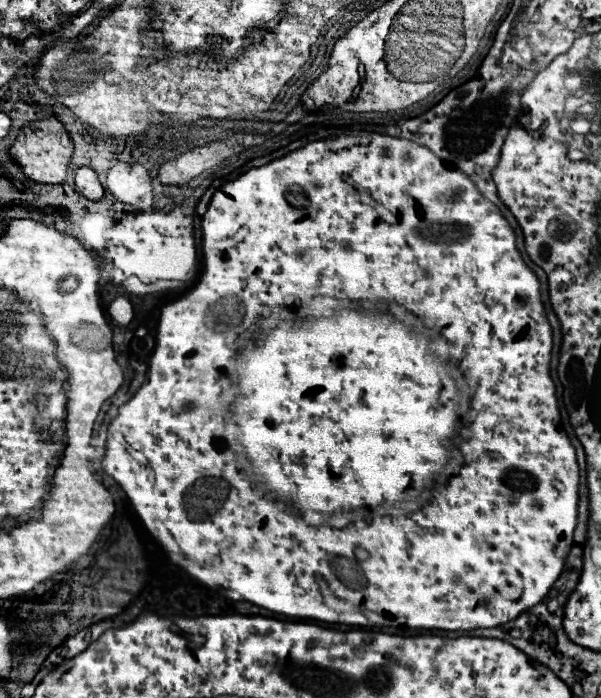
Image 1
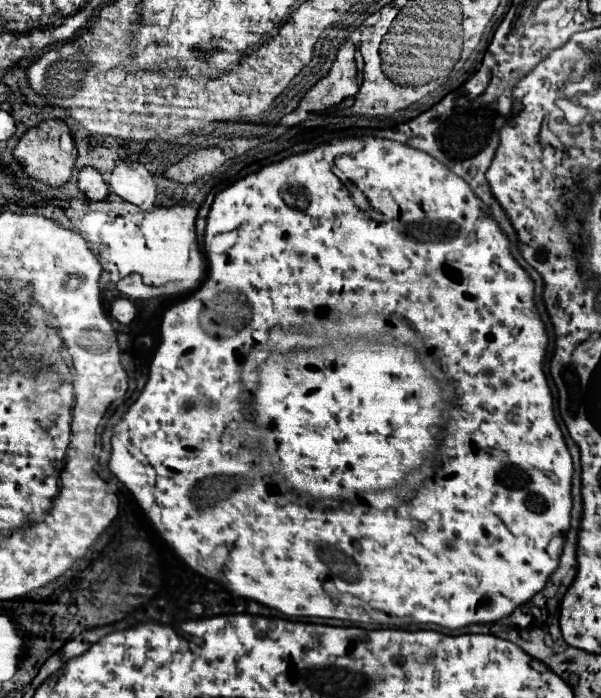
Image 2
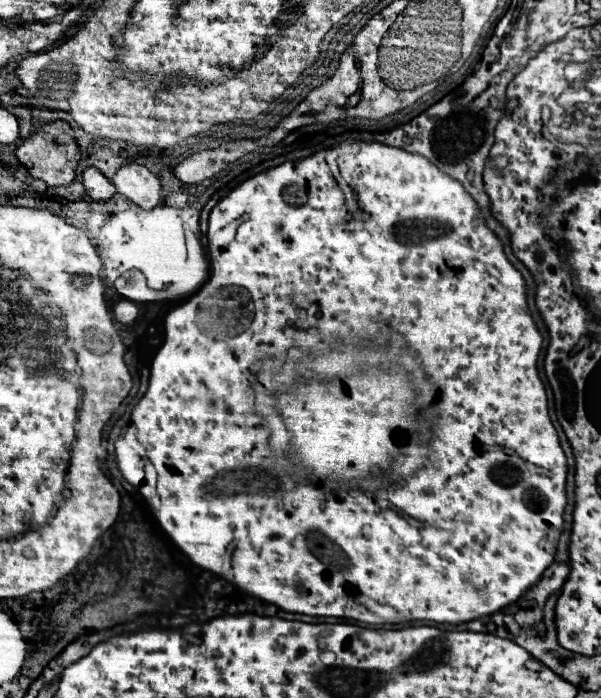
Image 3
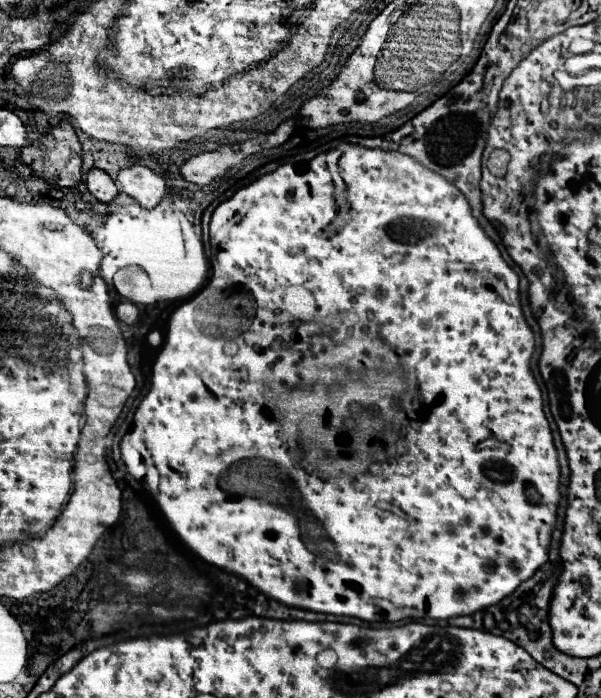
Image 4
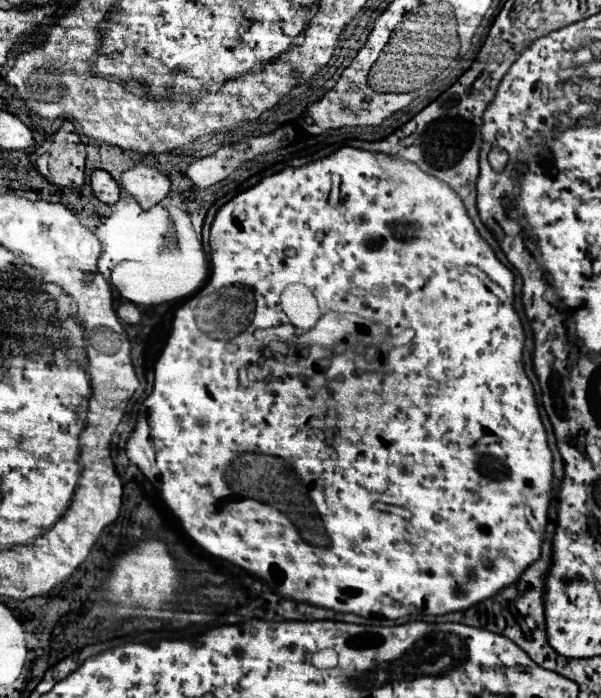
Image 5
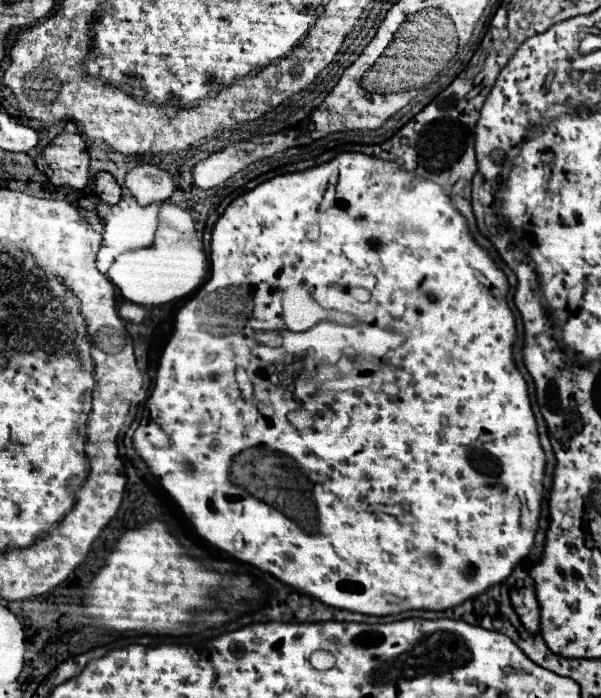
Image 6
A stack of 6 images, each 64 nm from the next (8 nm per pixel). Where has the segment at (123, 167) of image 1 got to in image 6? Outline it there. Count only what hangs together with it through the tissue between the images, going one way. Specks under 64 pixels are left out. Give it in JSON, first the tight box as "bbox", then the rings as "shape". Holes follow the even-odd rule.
{"bbox":[124,164,174,206],"shape":[[[142,164],[132,168],[126,174],[124,184],[132,192],[132,196],[138,200],[140,206],[168,200],[174,192],[172,176],[152,164]]]}

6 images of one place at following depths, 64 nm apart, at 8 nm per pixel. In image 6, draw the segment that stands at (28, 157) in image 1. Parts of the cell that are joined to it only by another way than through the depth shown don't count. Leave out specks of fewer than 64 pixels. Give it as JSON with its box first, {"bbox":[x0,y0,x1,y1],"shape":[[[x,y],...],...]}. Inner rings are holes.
{"bbox":[36,122,90,190],"shape":[[[72,122],[42,150],[36,164],[40,170],[50,168],[50,182],[56,186],[82,190],[88,184],[90,154]]]}

